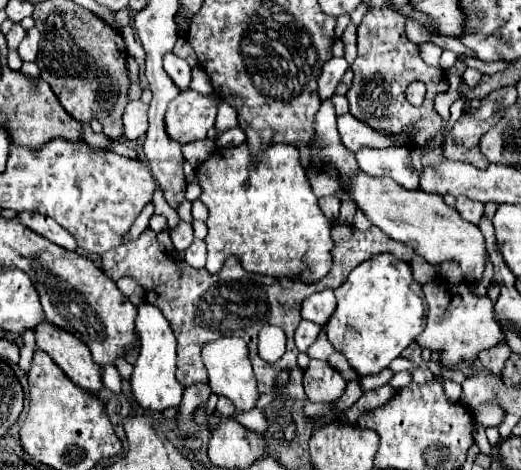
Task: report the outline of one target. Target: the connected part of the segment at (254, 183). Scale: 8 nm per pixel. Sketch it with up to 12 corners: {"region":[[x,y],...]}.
{"region":[[291,145],[195,169],[211,273],[319,281],[331,223]]}

